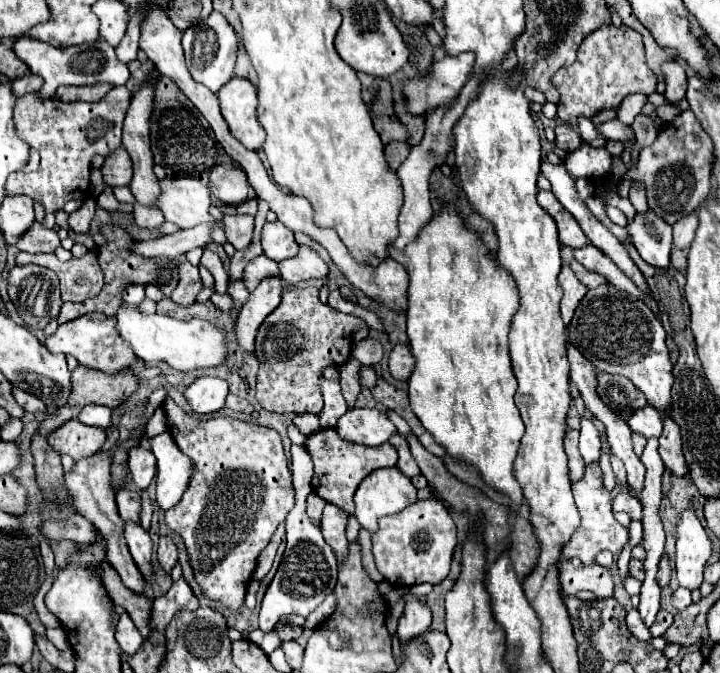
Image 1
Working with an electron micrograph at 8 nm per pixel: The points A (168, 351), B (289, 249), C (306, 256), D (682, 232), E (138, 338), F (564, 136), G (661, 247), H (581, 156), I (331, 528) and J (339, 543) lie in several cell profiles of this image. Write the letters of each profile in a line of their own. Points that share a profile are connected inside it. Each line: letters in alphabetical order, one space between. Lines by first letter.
A E
B
C
D
F
G
H
I J

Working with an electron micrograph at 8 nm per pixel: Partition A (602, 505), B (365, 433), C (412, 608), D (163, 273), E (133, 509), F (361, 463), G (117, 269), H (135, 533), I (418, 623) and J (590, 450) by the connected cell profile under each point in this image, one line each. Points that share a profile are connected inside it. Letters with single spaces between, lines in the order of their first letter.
A
B
C I
D G
E
F
H
J

